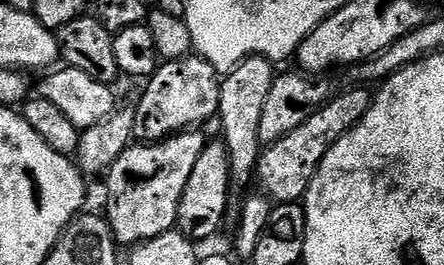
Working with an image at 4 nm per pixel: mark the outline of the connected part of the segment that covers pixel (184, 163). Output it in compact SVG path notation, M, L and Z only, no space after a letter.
M190 130L168 140L134 143L107 169L107 219L118 245L138 246L176 229L179 202L187 190L191 170L195 170L195 162L199 162L199 154L203 154L207 143L201 132L204 131Z

